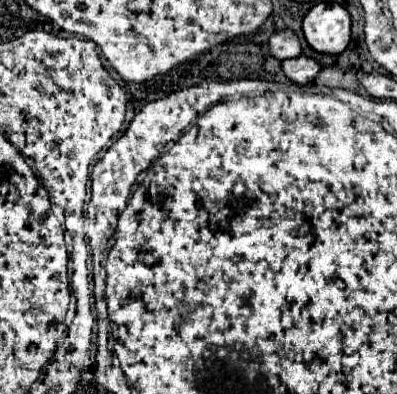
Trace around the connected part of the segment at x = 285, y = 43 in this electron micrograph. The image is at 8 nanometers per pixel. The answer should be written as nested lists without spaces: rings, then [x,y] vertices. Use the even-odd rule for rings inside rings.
[[[294,30],[276,32],[274,36],[270,36],[268,46],[270,46],[270,54],[272,54],[274,58],[278,58],[280,62],[286,60],[286,58],[300,56],[300,52],[302,52],[300,42],[298,42],[298,36],[294,34]]]

